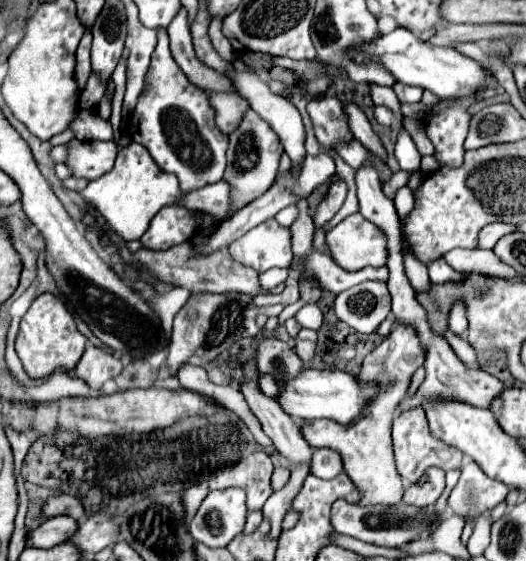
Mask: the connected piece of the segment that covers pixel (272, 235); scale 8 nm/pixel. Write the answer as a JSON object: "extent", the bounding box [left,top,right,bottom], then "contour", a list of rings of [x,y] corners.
{"extent":[229,219,293,273],"contour":[[[267,219],[231,243],[229,253],[233,259],[257,269],[259,273],[271,267],[289,267],[293,261],[291,231],[281,227],[275,219]]]}

